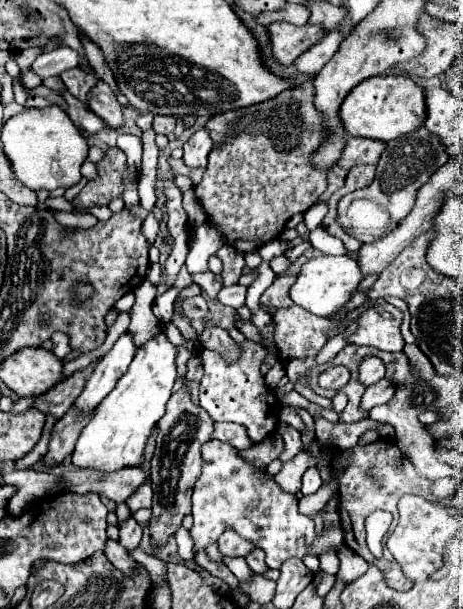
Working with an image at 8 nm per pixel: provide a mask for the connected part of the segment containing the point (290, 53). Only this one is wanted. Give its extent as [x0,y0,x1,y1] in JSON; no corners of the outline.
[267,21,325,65]

